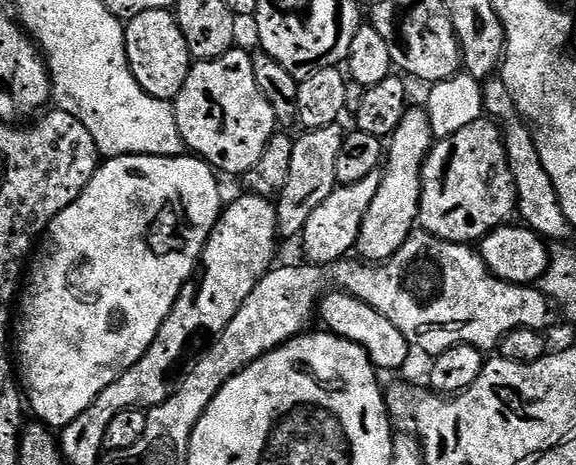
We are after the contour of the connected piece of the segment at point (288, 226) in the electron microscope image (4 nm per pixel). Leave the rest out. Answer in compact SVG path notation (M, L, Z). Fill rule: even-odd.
M338 123L326 126L325 129L306 130L301 133L301 137L294 140L289 177L275 203L280 238L298 238L311 213L337 188L336 163L345 136L345 129L342 127L343 125Z

